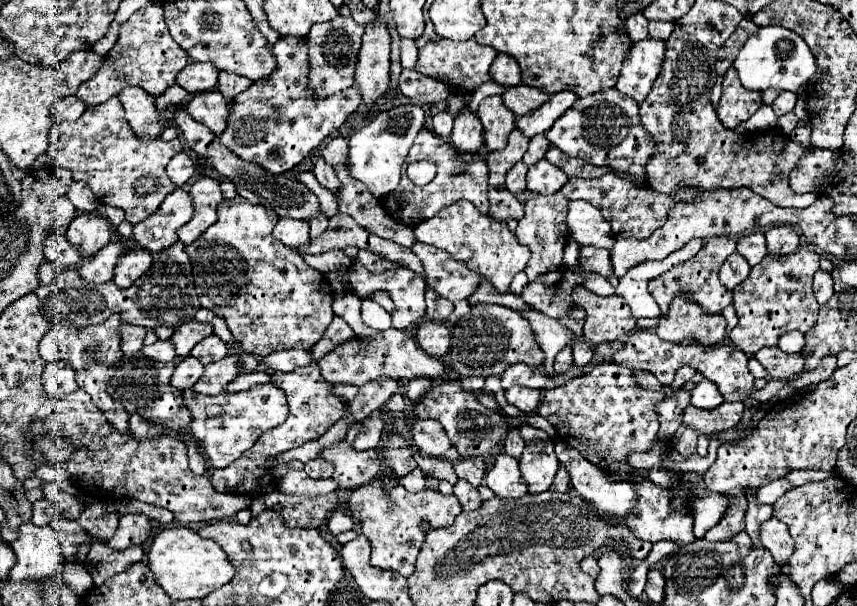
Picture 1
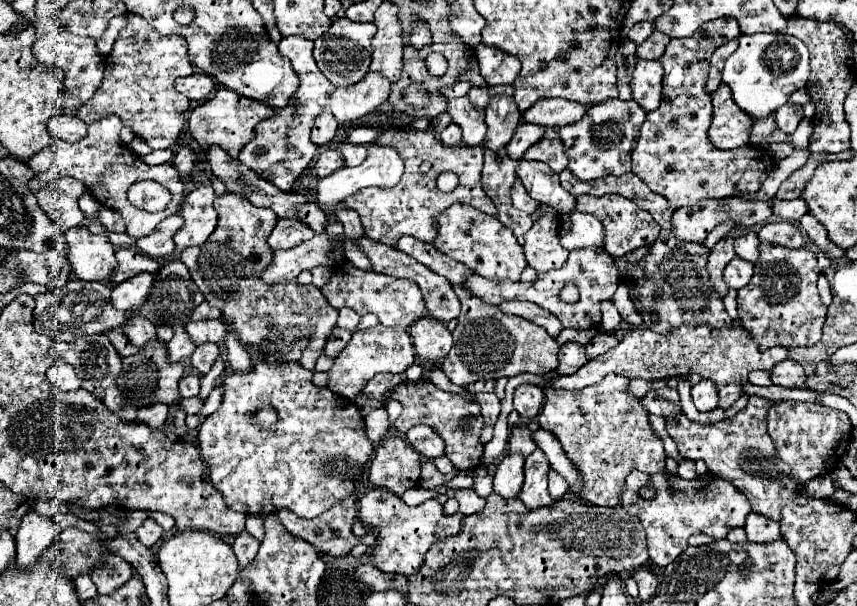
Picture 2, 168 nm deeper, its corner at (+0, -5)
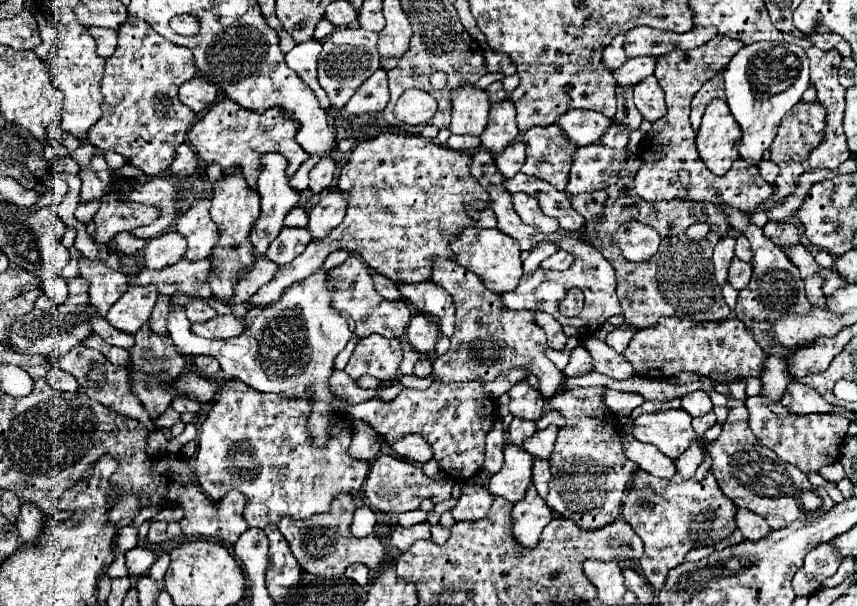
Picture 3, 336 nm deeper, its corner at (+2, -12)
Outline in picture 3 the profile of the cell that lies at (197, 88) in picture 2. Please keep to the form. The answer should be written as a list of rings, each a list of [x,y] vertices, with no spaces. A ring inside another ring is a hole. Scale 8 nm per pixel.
[[[193,77],[179,89],[179,99],[195,113],[205,111],[217,97],[217,87],[205,77]]]

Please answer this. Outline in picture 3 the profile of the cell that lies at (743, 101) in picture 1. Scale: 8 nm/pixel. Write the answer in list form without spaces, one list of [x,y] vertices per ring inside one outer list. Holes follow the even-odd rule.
[[[715,99],[707,105],[703,123],[697,135],[697,151],[707,169],[715,175],[725,175],[733,161],[739,159],[737,145],[741,139],[739,123],[731,117],[727,103]]]

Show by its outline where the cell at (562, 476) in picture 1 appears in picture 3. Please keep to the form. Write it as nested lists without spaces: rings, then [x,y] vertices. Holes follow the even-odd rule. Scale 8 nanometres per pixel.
[[[535,459],[535,463],[533,463],[533,485],[543,499],[547,497],[547,491],[549,491],[549,479],[551,479],[549,461]]]

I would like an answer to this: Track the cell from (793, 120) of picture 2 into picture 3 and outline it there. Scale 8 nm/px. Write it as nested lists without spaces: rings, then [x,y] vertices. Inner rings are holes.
[[[799,101],[781,121],[777,139],[771,145],[771,161],[783,163],[783,161],[805,161],[809,159],[811,149],[823,141],[823,129],[825,129],[827,111],[817,101],[805,103]]]

